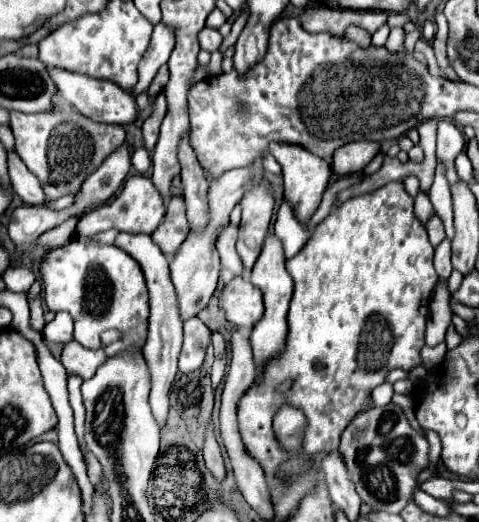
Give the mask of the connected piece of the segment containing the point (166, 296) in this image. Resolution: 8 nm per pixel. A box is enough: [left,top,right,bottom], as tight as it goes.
[115,232,183,424]

